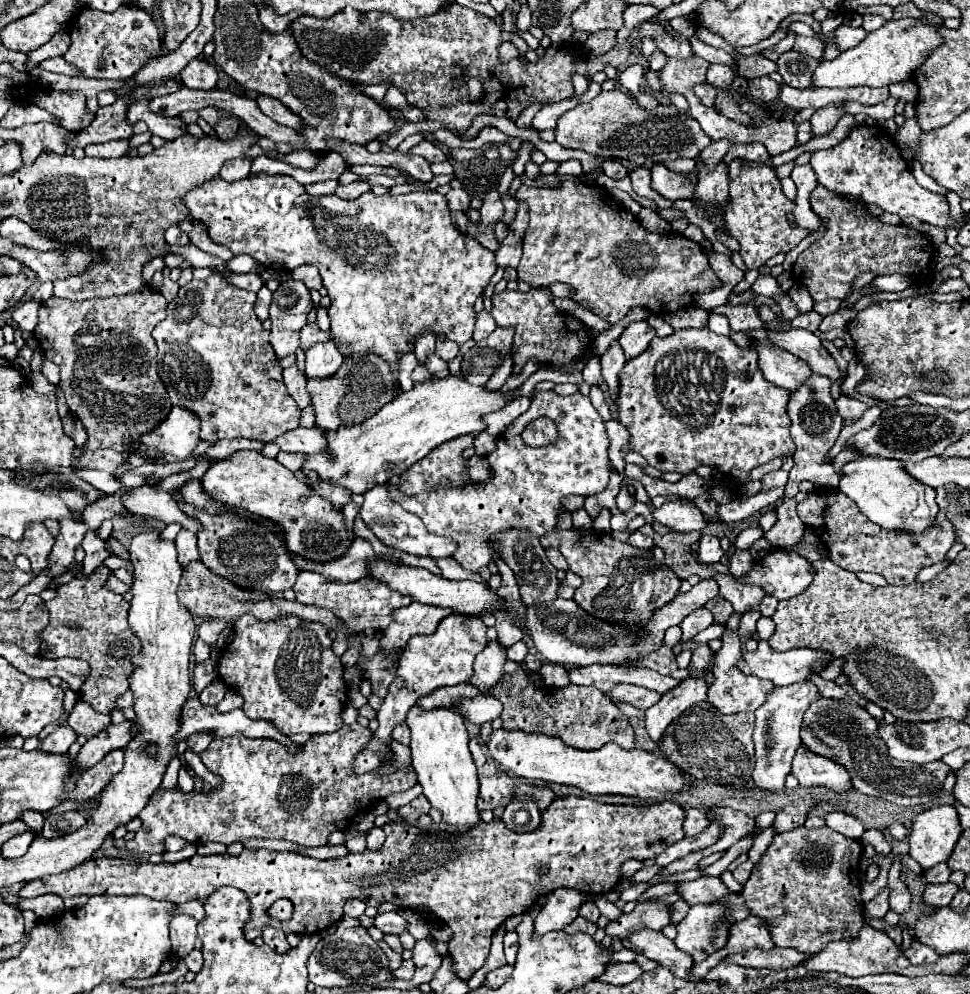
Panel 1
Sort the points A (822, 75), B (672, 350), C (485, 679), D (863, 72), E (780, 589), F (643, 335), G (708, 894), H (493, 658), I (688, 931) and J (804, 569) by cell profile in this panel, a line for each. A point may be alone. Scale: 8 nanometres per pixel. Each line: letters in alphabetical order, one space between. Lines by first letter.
A D
B
C H
E J
F
G
I

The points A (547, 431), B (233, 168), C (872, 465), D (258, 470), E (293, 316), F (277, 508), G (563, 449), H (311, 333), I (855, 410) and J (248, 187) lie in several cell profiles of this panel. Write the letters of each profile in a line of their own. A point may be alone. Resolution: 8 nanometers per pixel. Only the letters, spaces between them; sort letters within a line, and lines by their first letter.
A
B
C
D F
E
G
H
I
J

